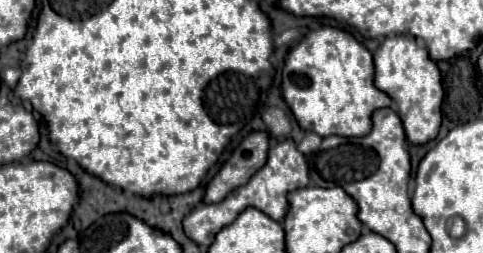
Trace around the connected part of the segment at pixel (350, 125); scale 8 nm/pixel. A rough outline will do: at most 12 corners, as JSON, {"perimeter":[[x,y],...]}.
{"perimeter":[[309,31],[281,95],[303,131],[363,137],[391,99],[347,31]]}

